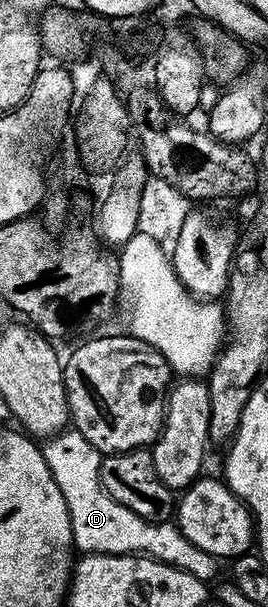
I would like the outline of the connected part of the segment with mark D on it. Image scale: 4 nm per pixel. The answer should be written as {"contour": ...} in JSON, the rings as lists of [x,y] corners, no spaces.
{"contour":[[[70,427],[61,433],[53,434],[41,446],[44,459],[60,487],[66,500],[70,516],[70,536],[75,550],[82,549],[87,553],[111,553],[112,555],[145,555],[155,561],[163,561],[175,565],[177,569],[197,570],[202,561],[200,576],[203,581],[210,583],[218,573],[219,558],[210,553],[200,552],[190,540],[178,529],[177,524],[170,521],[145,521],[136,515],[124,503],[116,503],[112,495],[102,486],[100,467],[103,453],[96,451],[84,435]]]}

